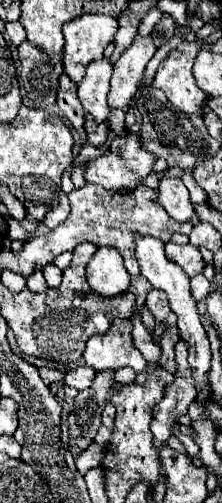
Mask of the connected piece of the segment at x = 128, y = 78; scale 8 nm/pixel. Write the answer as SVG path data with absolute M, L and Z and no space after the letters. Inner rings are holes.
M138 36L132 40L132 44L120 54L118 62L114 64L114 74L112 74L112 88L108 94L108 104L110 108L120 108L120 110L130 110L130 98L136 94L138 84L144 76L144 68L154 56L156 46L152 38L148 36Z

